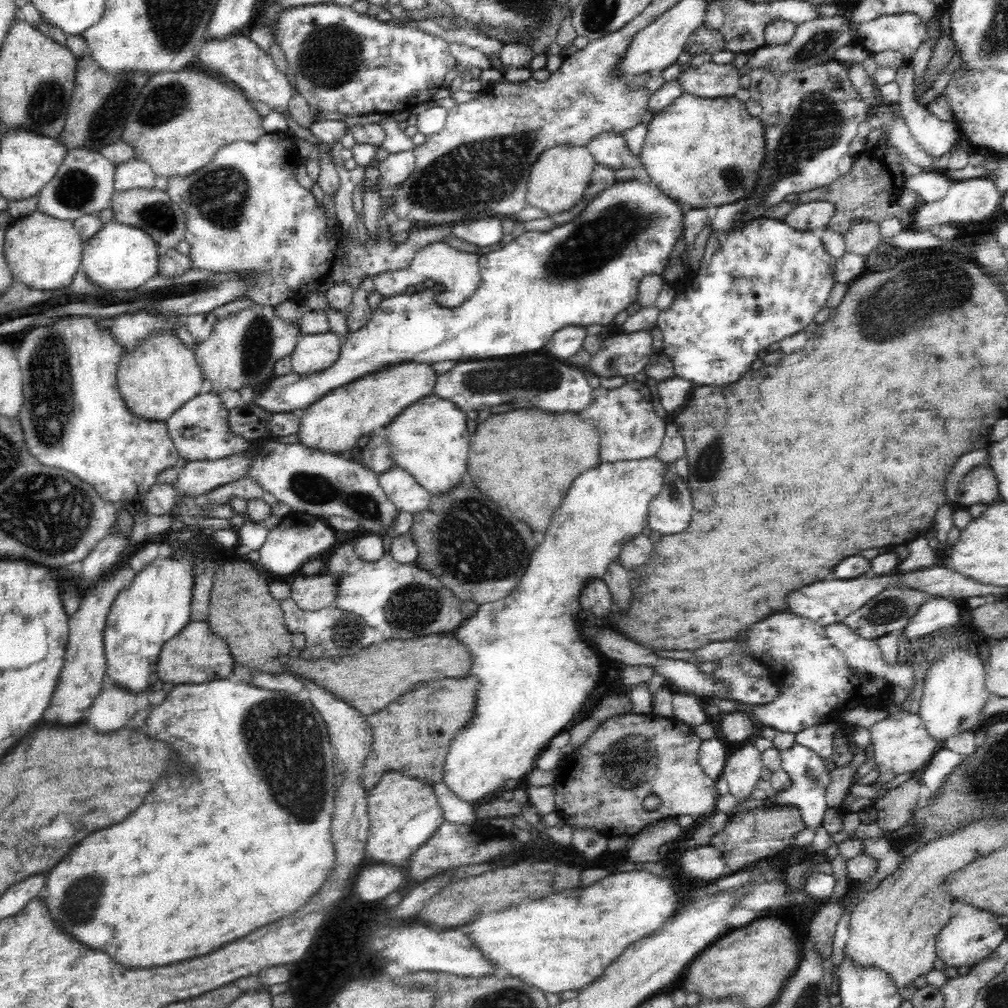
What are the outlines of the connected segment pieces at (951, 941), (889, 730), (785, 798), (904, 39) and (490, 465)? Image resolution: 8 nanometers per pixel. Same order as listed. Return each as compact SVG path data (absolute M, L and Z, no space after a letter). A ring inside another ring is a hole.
M962 906L938 933L937 958L943 960L948 967L973 967L990 956L994 952L994 948L998 948L998 944L1004 942L1004 939L1006 939L1006 932L1002 930L1002 924L1000 924L1000 920L996 920L994 914L990 914L986 910L978 910L974 906Z
M903 709L875 722L869 730L872 735L872 746L876 751L869 766L878 767L880 775L892 774L896 777L905 772L918 775L939 748L938 743L932 737L928 737L920 715L918 713L913 715Z
M794 744L791 748L782 751L781 754L781 768L788 774L792 784L788 789L778 791L776 798L768 798L768 800L779 805L797 807L801 811L801 818L805 826L816 829L821 826L822 818L827 810L825 796L826 789L831 782L831 772L827 770L825 760L806 746Z
M888 14L862 22L856 30L856 41L870 54L882 50L900 50L906 58L910 58L916 54L924 38L930 38L930 42L935 45L940 36L939 24L934 18L934 28L928 32L926 24L922 24L922 19L917 14Z
M510 410L508 414L492 414L488 420L484 420L478 430L473 432L472 440L470 442L470 448L468 452L468 466L467 466L467 477L473 481L476 488L480 488L482 493L488 494L494 502L498 502L502 508L508 508L516 518L520 518L522 522L526 522L528 528L532 528L534 532L538 532L538 535L542 535L547 532L548 524L556 512L556 508L560 506L560 502L564 500L568 488L570 488L574 478L578 478L584 470L588 468L594 468L600 464L599 459L600 452L600 439L598 429L594 424L589 423L582 419L579 413L576 412L540 412L540 410Z

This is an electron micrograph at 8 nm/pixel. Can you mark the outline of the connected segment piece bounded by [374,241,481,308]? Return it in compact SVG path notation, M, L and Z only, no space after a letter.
M434 242L418 250L409 268L395 272L384 272L374 278L374 288L383 299L390 296L399 296L406 293L409 286L424 283L426 279L432 279L435 283L442 285L445 291L435 295L434 301L442 307L458 307L470 297L481 282L480 260L481 256L466 252L459 252L446 243Z

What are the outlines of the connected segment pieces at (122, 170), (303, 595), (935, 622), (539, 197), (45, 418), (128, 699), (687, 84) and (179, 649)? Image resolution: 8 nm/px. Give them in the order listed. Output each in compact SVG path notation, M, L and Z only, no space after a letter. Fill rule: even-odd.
M130 158L115 167L115 190L126 192L130 188L155 188L155 174L145 160Z
M320 572L316 575L294 575L291 586L291 599L298 608L316 611L335 606L337 576Z
M928 598L918 609L918 612L904 626L903 636L910 644L921 636L931 632L954 628L960 622L958 602L950 598Z
M555 145L554 148L548 148L531 165L527 204L548 214L558 214L574 208L584 199L584 192L590 184L591 174L596 165L597 162L586 145Z
M62 316L54 322L27 330L24 338L14 346L23 374L24 396L17 419L30 454L40 464L75 474L93 486L105 500L119 507L122 500L140 501L140 496L158 484L160 472L176 466L179 452L170 438L166 421L136 416L122 401L117 372L123 352L113 334L101 325L100 318Z
M105 681L90 705L88 722L98 732L116 732L118 728L126 728L138 710L140 702L136 693L118 688L113 681Z
M710 61L699 67L690 66L688 70L680 72L676 79L680 81L682 92L699 97L714 98L734 96L736 90L741 88L740 83L738 83L740 76L738 69L733 64L714 64Z
M206 621L189 623L163 647L156 664L156 675L162 682L202 684L216 678L233 678L235 660L224 639L212 633Z

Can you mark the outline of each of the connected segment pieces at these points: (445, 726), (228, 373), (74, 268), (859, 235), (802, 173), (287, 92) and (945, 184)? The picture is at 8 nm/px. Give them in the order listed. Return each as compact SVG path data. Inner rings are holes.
M474 676L466 680L436 680L416 686L382 712L366 716L374 732L374 748L362 768L362 784L366 790L372 790L388 770L402 772L430 785L443 780L448 746L472 718L476 688L478 680Z
M256 303L250 308L234 313L225 320L217 321L212 336L206 342L198 343L194 348L197 365L201 368L205 378L205 389L214 395L224 390L240 391L244 387L250 387L253 391L262 389L262 384L275 378L274 364L284 356L291 356L298 344L296 336L299 336L301 331L298 323L288 324L278 319L272 306Z
M39 210L26 218L18 219L18 222L13 222L12 226L5 230L5 260L13 278L22 285L38 291L50 291L70 285L74 281L74 275L81 270L82 254L83 240L73 221L60 220Z
M865 219L854 222L843 237L848 253L868 257L881 242L879 223Z
M829 61L810 66L802 72L770 72L765 68L754 68L749 73L751 83L748 88L751 99L760 103L763 110L759 119L765 128L765 159L762 172L758 174L756 188L742 200L725 204L716 208L711 220L711 232L726 232L727 229L748 224L756 218L764 218L766 210L784 202L788 194L798 194L828 186L839 177L838 162L848 152L850 142L858 134L858 126L866 120L871 112L870 104L860 98L858 91L848 76L849 67L839 61Z
M239 33L238 35L228 35L224 39L210 39L205 41L198 57L196 66L206 72L217 73L224 80L237 85L252 102L264 102L269 104L274 112L288 115L288 106L292 98L292 86L285 74L282 74L274 65L274 61L263 49L260 49L249 34Z
M926 171L915 176L906 176L903 187L917 192L924 203L935 203L947 195L951 179L945 172Z

